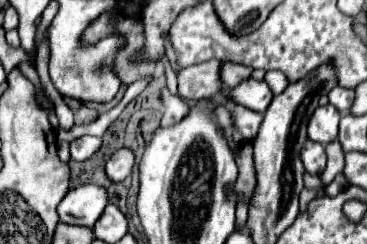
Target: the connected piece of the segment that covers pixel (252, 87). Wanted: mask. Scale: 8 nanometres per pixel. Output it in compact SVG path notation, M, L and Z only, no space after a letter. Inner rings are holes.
M254 78L244 80L244 84L236 86L236 90L222 90L222 92L224 92L224 94L232 94L232 98L234 98L238 104L242 104L242 106L246 106L246 108L250 108L250 110L256 110L256 112L266 112L268 104L270 104L272 98L274 98L270 86L268 86L264 80L258 82L258 80L254 80Z

